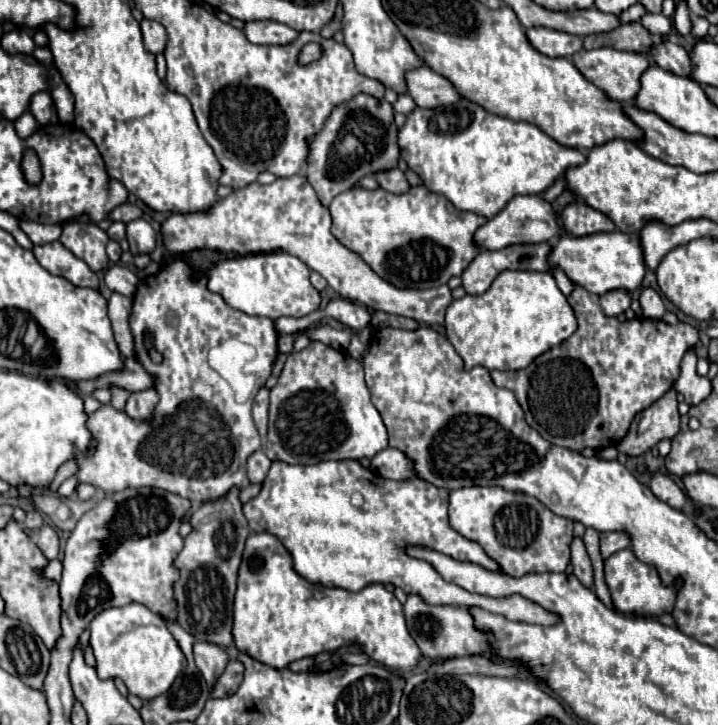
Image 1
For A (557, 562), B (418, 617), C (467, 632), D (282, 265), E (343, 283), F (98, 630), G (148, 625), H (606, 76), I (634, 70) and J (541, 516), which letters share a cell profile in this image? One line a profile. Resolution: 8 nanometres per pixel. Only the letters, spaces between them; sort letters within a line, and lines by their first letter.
A J
B C
D
E
F G
H I

